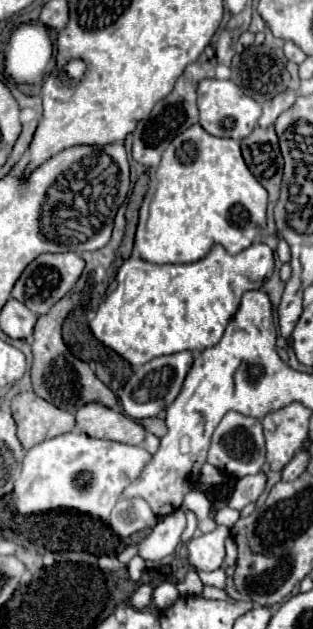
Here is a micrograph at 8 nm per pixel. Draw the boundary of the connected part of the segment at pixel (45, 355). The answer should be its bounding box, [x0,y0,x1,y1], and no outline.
[32,295,118,413]

